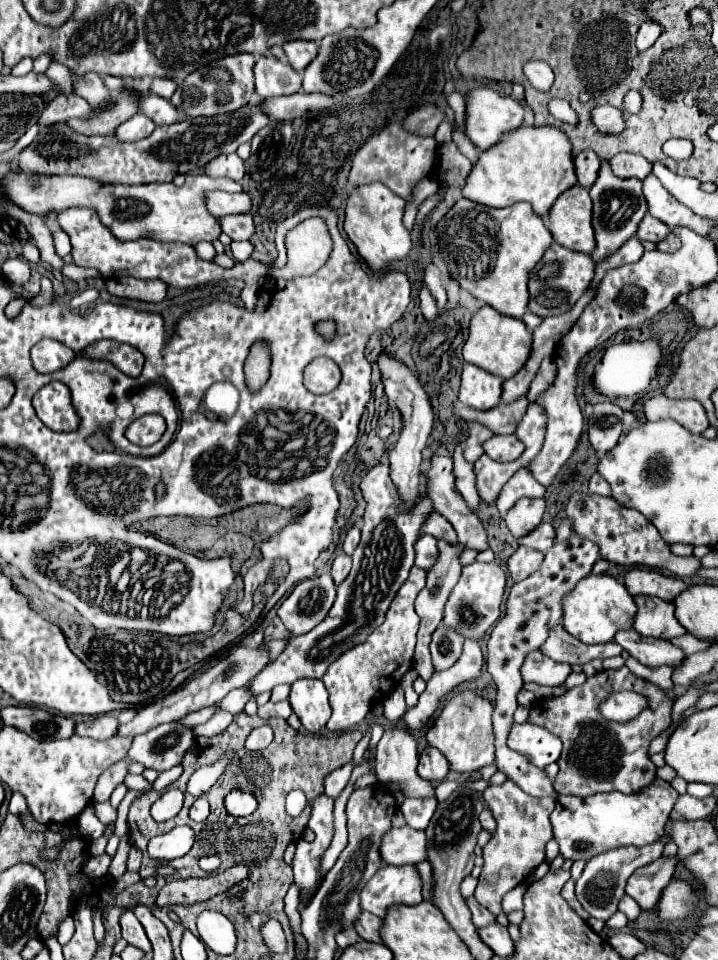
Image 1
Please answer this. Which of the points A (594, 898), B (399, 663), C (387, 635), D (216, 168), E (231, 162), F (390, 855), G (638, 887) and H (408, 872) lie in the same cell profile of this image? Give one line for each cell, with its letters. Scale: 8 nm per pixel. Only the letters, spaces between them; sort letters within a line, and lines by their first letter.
A
B C
D E
F
G
H

